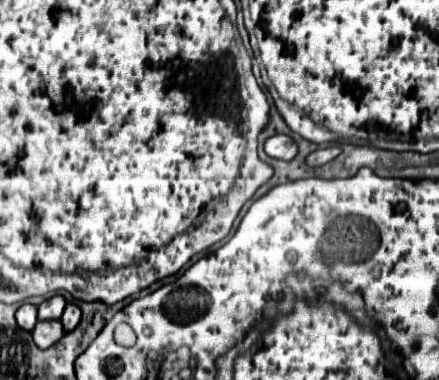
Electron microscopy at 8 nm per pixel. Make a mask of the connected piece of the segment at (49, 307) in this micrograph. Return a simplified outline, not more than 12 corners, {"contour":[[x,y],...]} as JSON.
{"contour":[[62,295],[38,307],[38,319],[60,319],[66,307]]}

